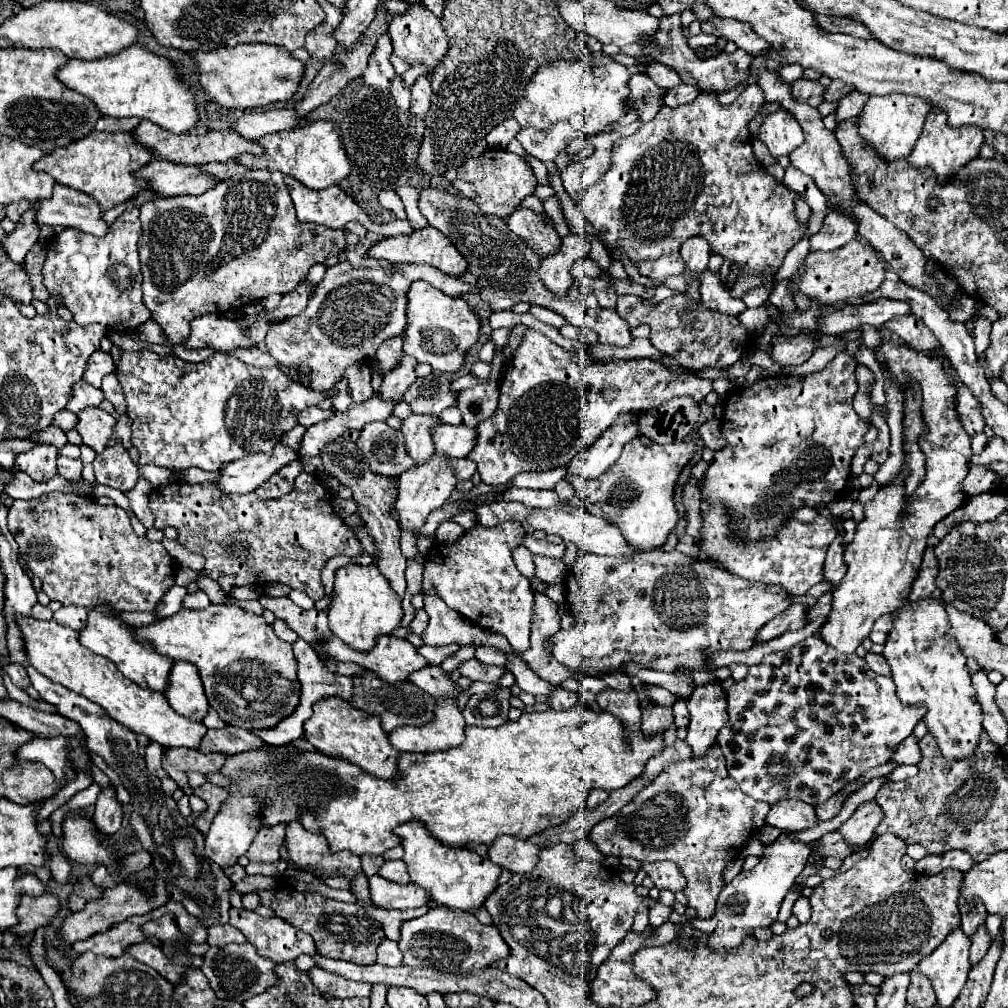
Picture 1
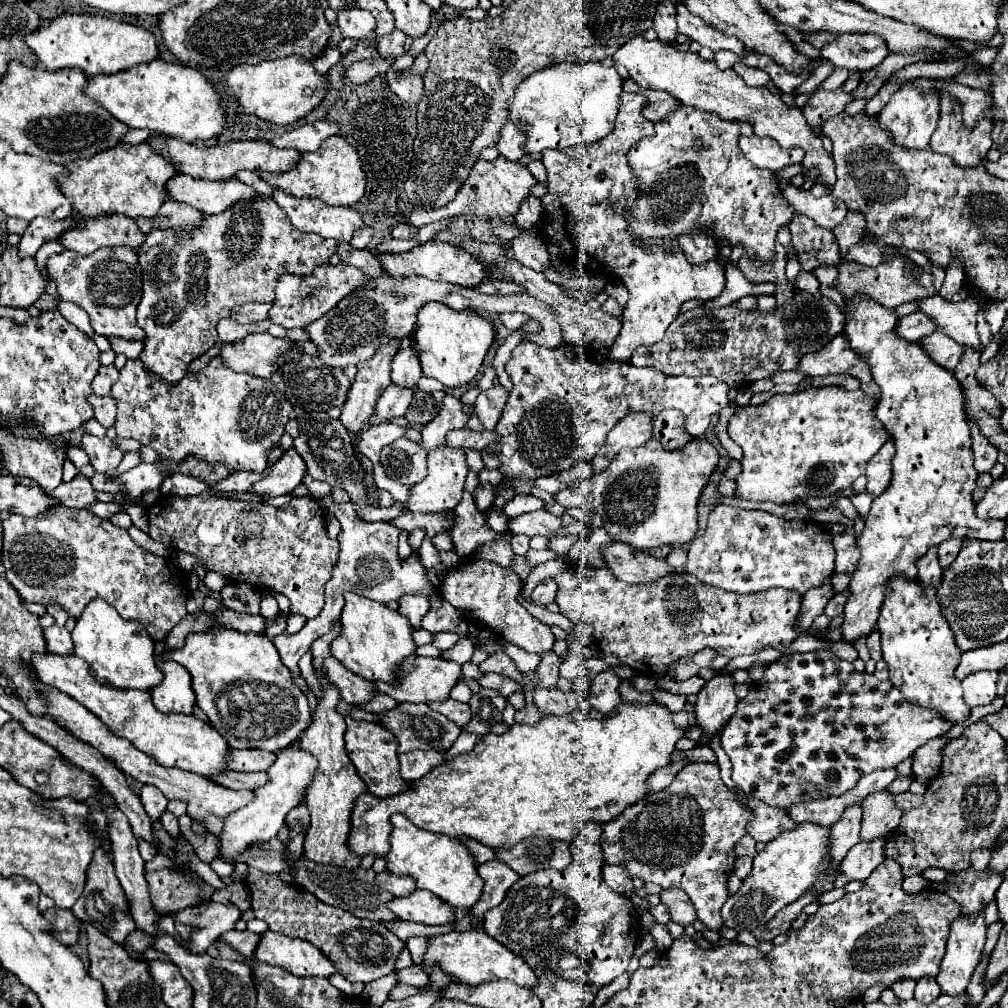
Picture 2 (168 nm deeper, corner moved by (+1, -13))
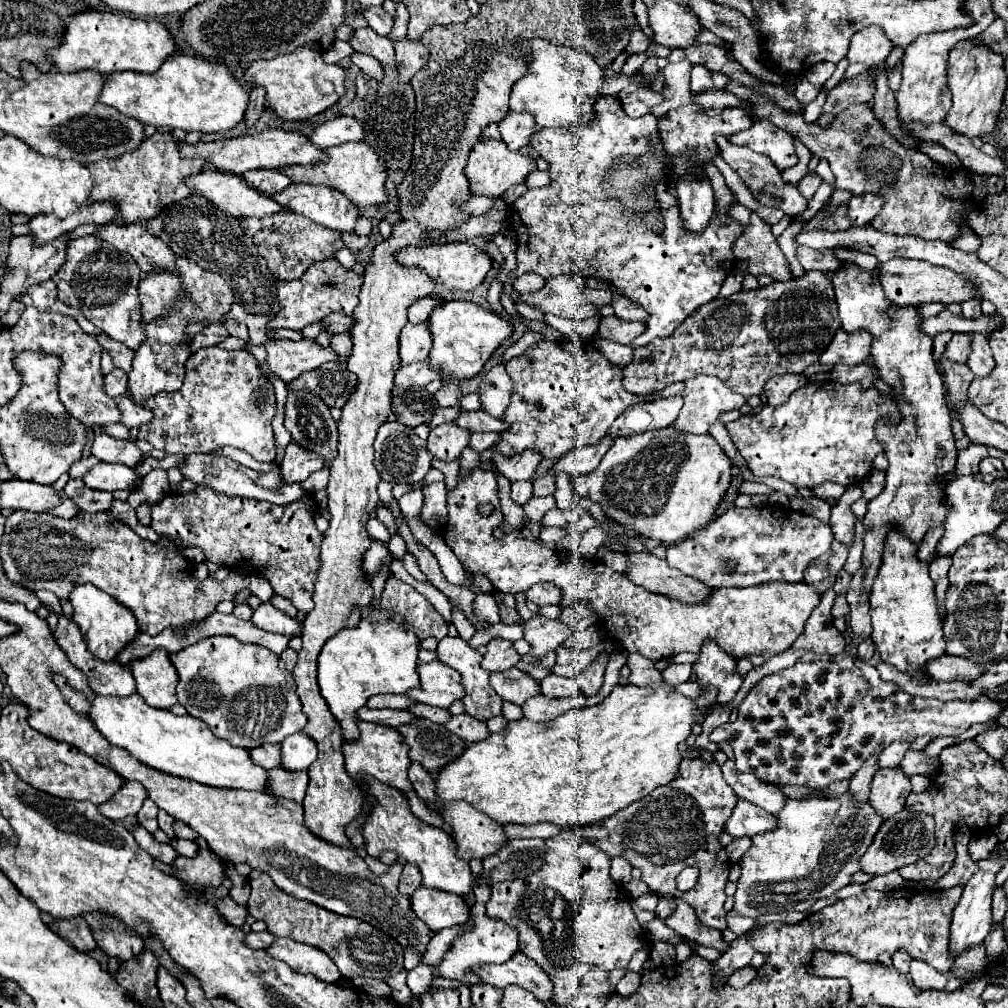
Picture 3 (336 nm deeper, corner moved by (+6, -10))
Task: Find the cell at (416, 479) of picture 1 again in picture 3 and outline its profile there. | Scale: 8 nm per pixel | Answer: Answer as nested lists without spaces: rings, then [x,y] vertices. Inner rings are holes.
[[[444,422],[430,430],[428,436],[428,450],[434,458],[440,460],[456,460],[460,452],[468,446],[470,432],[464,432],[464,428],[456,426],[456,422]]]

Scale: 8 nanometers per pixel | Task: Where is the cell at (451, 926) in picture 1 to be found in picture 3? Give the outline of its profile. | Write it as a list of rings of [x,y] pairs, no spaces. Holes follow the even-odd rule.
[[[516,952],[516,956],[512,956],[512,960],[500,964],[500,966],[486,964],[486,966],[478,968],[478,976],[486,984],[492,984],[496,988],[506,988],[510,984],[520,986],[520,988],[532,992],[542,1004],[550,1006],[552,982],[548,978],[548,974],[532,958],[524,956],[522,952]]]

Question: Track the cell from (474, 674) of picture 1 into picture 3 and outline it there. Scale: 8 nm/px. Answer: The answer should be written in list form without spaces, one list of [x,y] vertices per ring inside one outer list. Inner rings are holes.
[[[518,668],[490,674],[490,686],[498,692],[502,700],[512,702],[516,706],[524,706],[528,698],[540,694],[540,684],[530,674]]]

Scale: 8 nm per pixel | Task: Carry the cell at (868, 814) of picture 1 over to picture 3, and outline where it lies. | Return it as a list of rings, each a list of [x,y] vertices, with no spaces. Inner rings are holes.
[[[900,766],[890,770],[878,770],[870,786],[870,804],[884,820],[898,814],[906,806],[906,798],[912,792],[910,778],[902,772]]]

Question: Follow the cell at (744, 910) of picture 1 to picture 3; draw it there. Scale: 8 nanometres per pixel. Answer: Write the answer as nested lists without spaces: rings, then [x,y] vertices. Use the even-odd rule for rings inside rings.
[[[844,792],[838,798],[808,794],[800,800],[786,798],[786,806],[776,814],[778,826],[772,832],[752,836],[752,846],[742,856],[742,876],[736,890],[736,904],[734,910],[748,918],[758,918],[762,914],[776,914],[776,912],[808,912],[812,904],[820,898],[832,896],[836,890],[850,884],[852,876],[860,872],[860,856],[872,844],[880,824],[884,822],[882,816],[876,816],[876,810],[868,802],[856,802],[850,792]]]

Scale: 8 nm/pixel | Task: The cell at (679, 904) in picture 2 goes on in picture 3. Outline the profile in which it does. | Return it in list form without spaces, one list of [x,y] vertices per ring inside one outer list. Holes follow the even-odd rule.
[[[678,898],[678,908],[676,912],[666,920],[666,924],[676,930],[682,938],[694,942],[694,944],[700,944],[700,946],[710,946],[710,948],[716,948],[720,952],[726,952],[728,950],[728,944],[722,940],[722,932],[716,930],[716,928],[708,928],[704,926],[696,912],[682,900]]]

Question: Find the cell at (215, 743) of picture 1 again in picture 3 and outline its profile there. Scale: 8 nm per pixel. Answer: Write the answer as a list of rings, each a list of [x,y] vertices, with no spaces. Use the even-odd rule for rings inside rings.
[[[264,744],[264,746],[252,748],[250,756],[258,766],[266,770],[278,768],[280,766],[280,744]]]

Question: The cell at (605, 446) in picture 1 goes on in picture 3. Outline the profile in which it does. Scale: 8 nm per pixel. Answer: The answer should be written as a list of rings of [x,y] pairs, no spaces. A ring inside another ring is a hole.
[[[680,396],[676,398],[660,398],[644,404],[636,404],[618,416],[616,424],[608,430],[610,436],[634,436],[648,430],[658,430],[674,424],[682,408]]]

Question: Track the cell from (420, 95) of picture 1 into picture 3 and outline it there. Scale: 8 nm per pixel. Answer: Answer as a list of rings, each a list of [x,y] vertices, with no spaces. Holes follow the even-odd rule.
[[[396,40],[394,42],[396,48],[396,60],[400,66],[400,80],[402,82],[410,82],[412,76],[426,64],[428,60],[428,50],[422,42],[416,40]]]

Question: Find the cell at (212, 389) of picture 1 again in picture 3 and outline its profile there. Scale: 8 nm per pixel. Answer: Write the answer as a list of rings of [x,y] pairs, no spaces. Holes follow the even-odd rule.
[[[216,346],[200,348],[188,358],[182,388],[178,392],[160,392],[147,399],[144,406],[154,412],[154,418],[140,426],[138,440],[146,440],[166,454],[188,456],[234,446],[258,462],[272,462],[276,458],[272,434],[274,388],[262,374],[256,358],[244,348],[234,352]]]

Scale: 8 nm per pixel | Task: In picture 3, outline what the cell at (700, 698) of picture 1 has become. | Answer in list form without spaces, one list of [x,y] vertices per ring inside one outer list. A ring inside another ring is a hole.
[[[706,640],[698,660],[694,662],[694,674],[700,686],[716,686],[720,690],[718,704],[728,704],[742,684],[742,676],[736,670],[736,658],[724,652],[714,640]]]

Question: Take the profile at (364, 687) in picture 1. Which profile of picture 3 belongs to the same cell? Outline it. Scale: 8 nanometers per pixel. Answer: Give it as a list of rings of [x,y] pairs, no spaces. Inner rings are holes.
[[[424,718],[418,726],[400,726],[398,732],[410,744],[410,760],[418,762],[430,774],[440,772],[444,766],[458,760],[460,750],[466,750],[466,744],[448,732],[448,728],[436,726]]]

